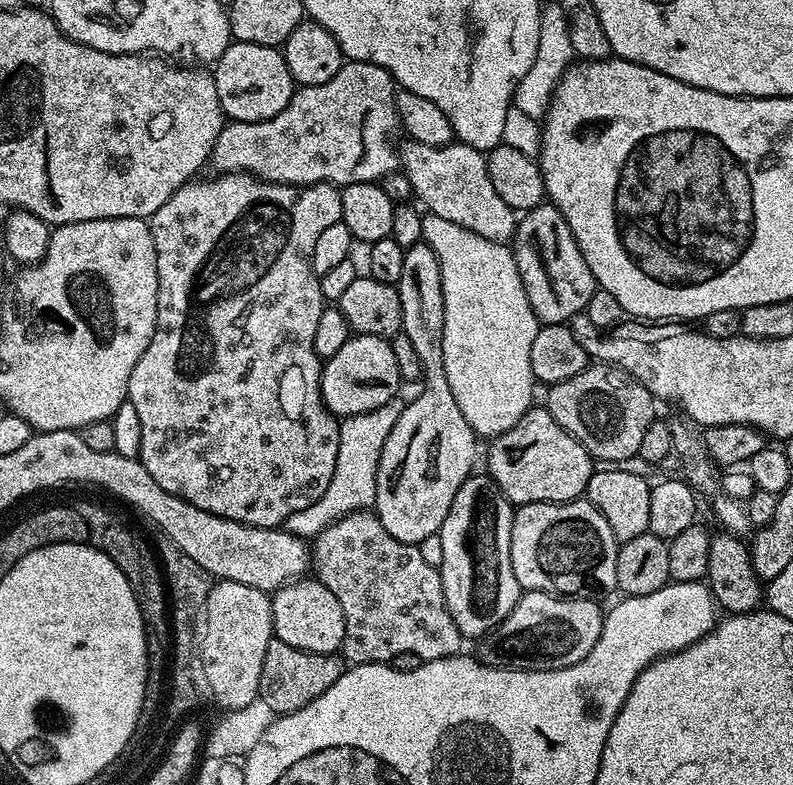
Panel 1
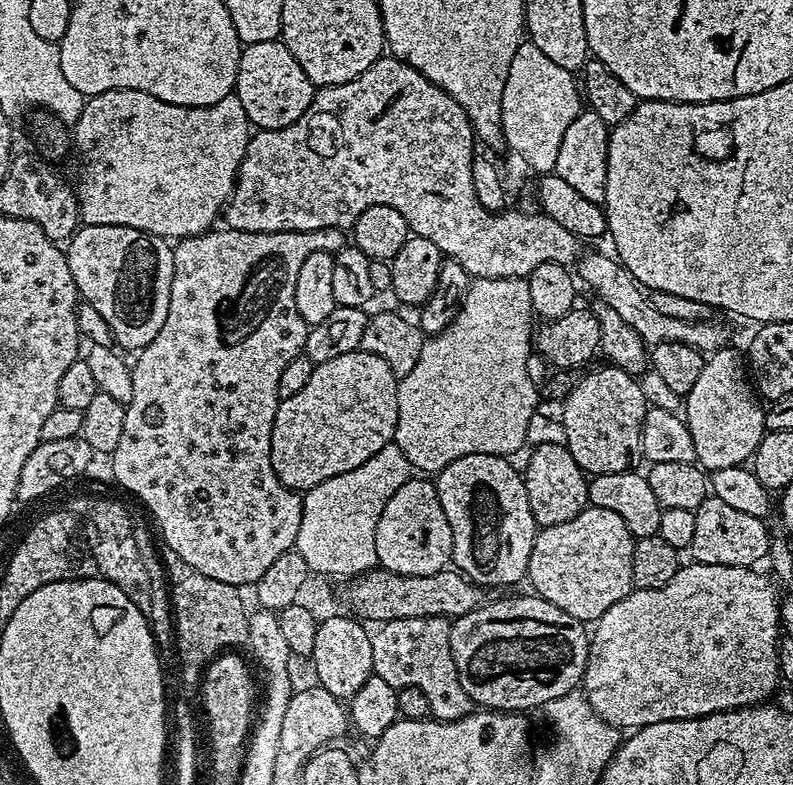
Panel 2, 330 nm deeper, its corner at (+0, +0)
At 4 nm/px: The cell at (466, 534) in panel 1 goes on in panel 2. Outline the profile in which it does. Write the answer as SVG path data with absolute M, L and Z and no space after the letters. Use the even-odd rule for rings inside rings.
M466 454L466 458L450 462L450 466L434 476L438 502L442 502L442 510L452 531L451 563L462 575L485 590L504 588L507 584L516 584L527 577L530 550L538 531L536 519L530 510L530 498L526 494L521 469L515 468L512 462L507 456Z

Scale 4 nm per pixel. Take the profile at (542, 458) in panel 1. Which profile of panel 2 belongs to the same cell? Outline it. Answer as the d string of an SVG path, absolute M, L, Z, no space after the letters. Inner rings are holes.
M563 443L538 445L529 454L528 465L523 465L522 475L526 494L530 498L530 510L540 528L558 526L558 522L570 522L570 518L589 507L589 477L578 466L578 462L574 462L570 450Z

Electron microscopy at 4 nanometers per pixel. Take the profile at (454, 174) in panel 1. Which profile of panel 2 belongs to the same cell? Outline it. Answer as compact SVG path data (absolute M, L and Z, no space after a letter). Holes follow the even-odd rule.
M588 252L584 257L579 257L574 272L579 283L584 284L593 293L595 299L606 302L617 314L624 319L626 326L631 326L638 338L642 338L645 344L653 346L660 343L685 343L686 346L694 347L703 354L711 354L719 348L729 347L728 332L722 325L712 320L702 322L682 322L682 318L666 318L654 307L649 293L641 288L631 276L624 265L616 259L615 255L604 252Z

